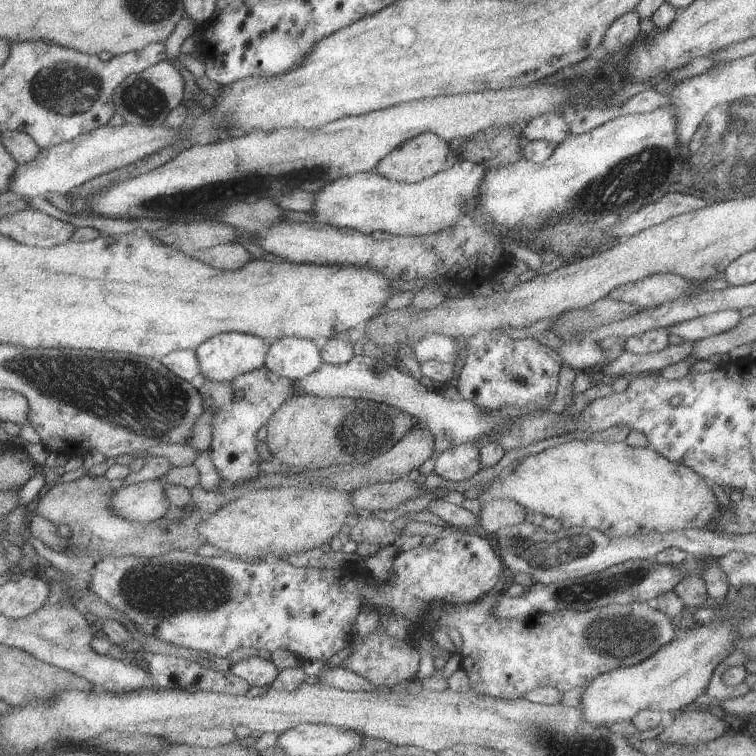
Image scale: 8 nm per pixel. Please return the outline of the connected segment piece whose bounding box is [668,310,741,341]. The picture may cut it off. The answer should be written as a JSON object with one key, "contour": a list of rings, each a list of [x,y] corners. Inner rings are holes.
{"contour":[[[722,310],[668,326],[668,330],[669,335],[675,334],[675,336],[680,336],[682,340],[698,341],[708,336],[717,336],[722,332],[735,328],[739,324],[739,320],[741,320],[739,311]]]}

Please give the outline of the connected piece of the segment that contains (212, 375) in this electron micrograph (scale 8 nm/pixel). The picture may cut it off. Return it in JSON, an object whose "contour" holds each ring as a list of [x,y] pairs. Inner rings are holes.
{"contour":[[[227,332],[219,334],[206,340],[200,347],[196,348],[199,364],[203,370],[205,379],[217,380],[217,382],[231,382],[238,376],[245,373],[263,368],[267,362],[271,350],[271,343],[269,340],[257,335],[250,335],[247,333]]]}

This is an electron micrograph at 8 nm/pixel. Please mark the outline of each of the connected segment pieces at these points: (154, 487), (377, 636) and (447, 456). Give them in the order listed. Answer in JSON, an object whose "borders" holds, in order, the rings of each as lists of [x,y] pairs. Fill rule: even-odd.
{"borders":[[[[162,479],[117,488],[111,500],[111,508],[117,516],[143,524],[164,519],[175,511]]],[[[379,626],[379,630],[375,630],[367,638],[361,638],[358,634],[355,634],[349,641],[354,641],[349,644],[351,652],[343,660],[341,666],[364,676],[367,680],[373,682],[375,686],[392,687],[395,684],[415,678],[418,670],[420,649],[415,646],[412,647],[407,642],[403,642],[403,640],[389,638],[385,634],[385,628]]],[[[463,443],[434,457],[432,472],[445,480],[461,483],[471,478],[479,469],[479,449],[471,443]]]]}

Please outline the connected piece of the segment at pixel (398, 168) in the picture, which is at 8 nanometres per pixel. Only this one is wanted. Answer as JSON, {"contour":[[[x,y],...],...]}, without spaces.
{"contour":[[[419,132],[393,148],[375,171],[391,181],[414,183],[443,170],[449,149],[448,143],[435,133]]]}

